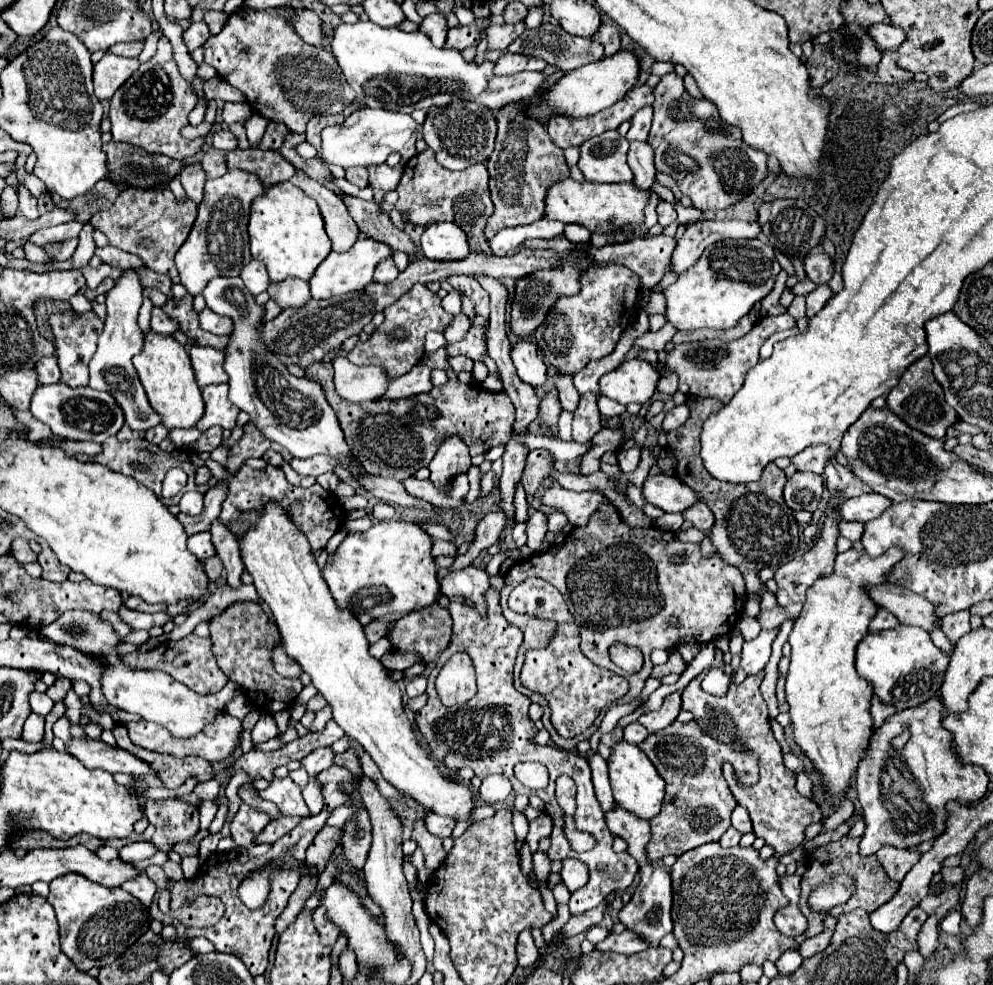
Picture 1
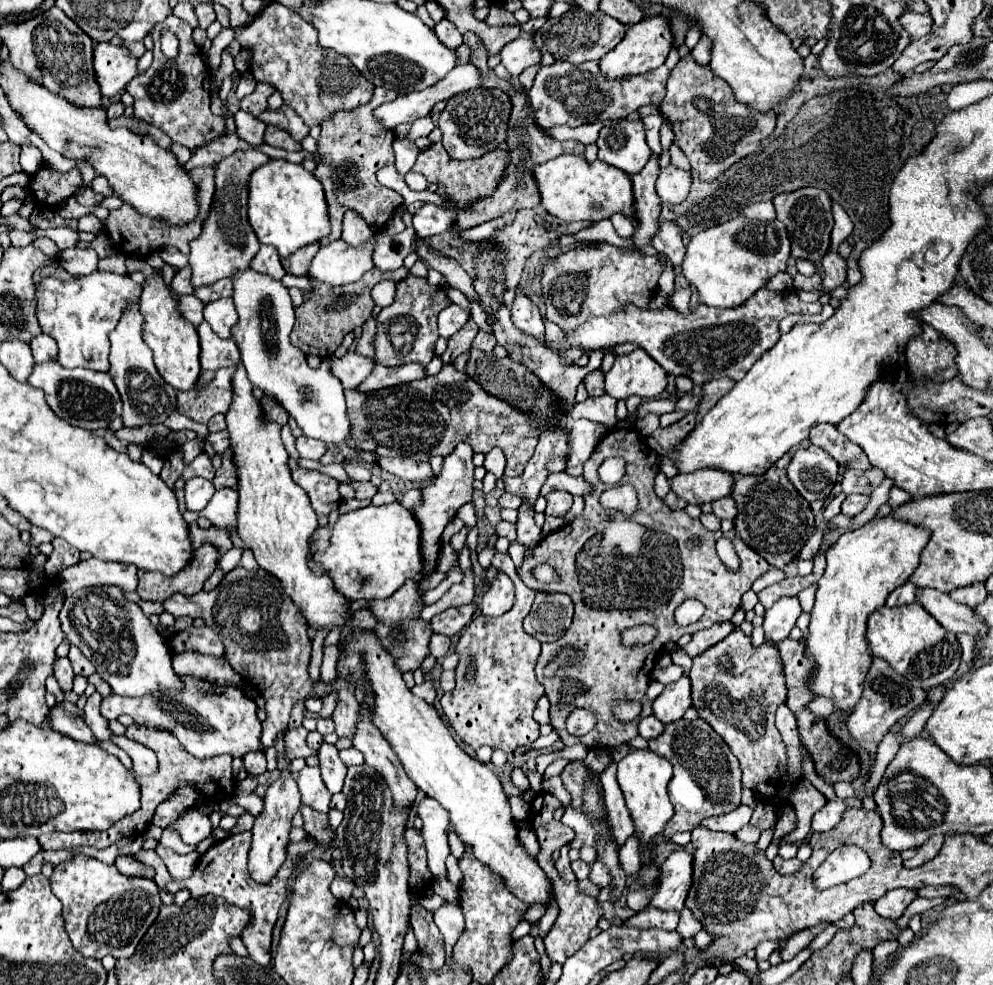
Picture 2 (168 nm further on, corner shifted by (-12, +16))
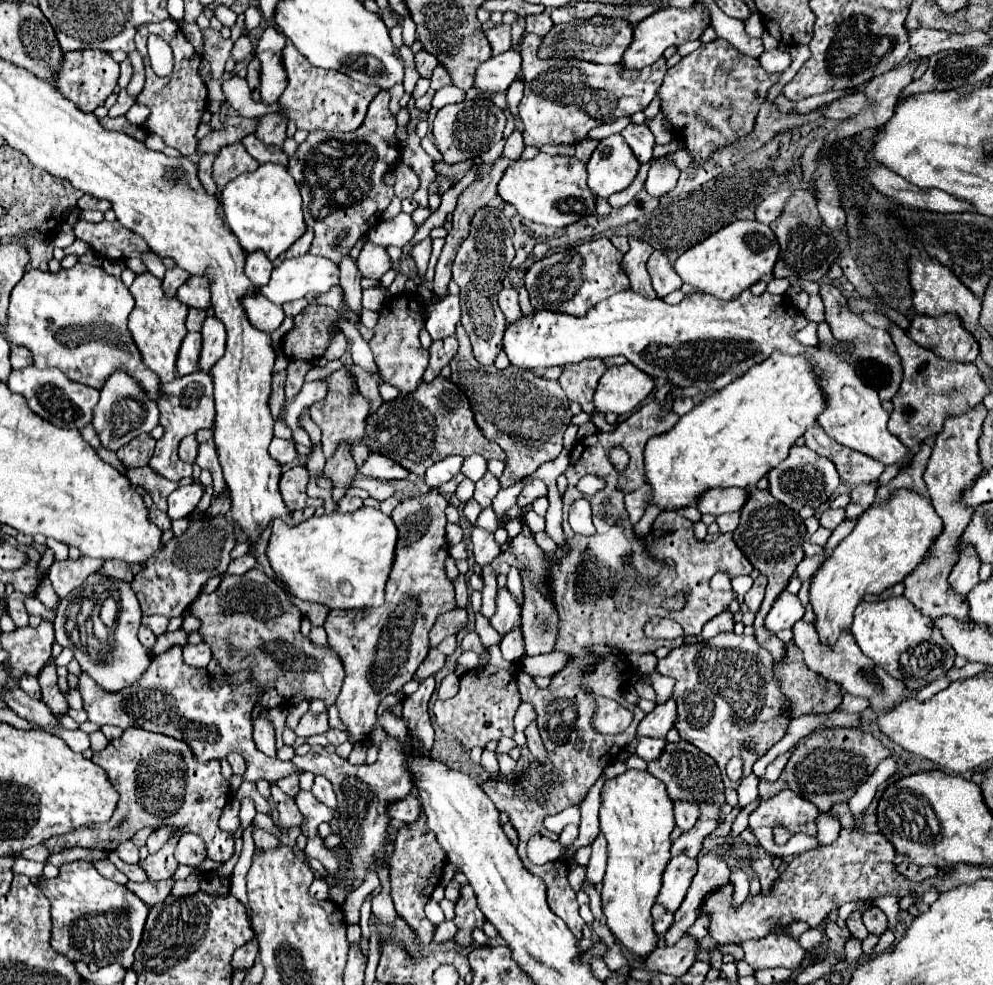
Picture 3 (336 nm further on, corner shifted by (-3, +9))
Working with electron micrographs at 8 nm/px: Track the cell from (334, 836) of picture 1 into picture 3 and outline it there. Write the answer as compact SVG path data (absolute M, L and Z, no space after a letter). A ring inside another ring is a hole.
M272 785L272 799L274 799L274 805L280 813L282 827L290 829L290 827L300 827L302 825L302 813L298 811L294 799L290 795L286 795L278 785Z

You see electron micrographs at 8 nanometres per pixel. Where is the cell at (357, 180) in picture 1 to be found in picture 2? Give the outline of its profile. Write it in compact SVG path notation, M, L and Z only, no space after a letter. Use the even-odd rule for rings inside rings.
M375 88L373 98L365 108L359 108L355 112L337 112L333 120L321 124L321 136L317 138L317 152L315 152L315 170L313 176L323 184L325 190L325 202L327 212L331 220L331 234L321 240L321 244L329 244L341 236L341 222L347 210L357 212L373 232L381 232L387 220L393 216L393 212L403 204L403 196L399 192L393 192L377 182L377 170L393 164L393 140L395 134L391 130L385 130L379 120L373 116L373 110L385 102L391 102L399 96L395 90L387 88ZM357 138L365 140L357 140ZM337 186L343 192L337 192Z

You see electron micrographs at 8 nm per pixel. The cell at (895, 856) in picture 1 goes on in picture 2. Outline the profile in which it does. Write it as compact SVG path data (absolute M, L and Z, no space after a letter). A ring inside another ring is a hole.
M933 836L933 840L931 840L931 842L927 842L923 848L919 848L919 852L917 852L913 858L905 860L905 862L903 862L903 866L907 866L907 868L923 866L927 860L933 860L933 858L939 854L941 846L943 846L943 836Z

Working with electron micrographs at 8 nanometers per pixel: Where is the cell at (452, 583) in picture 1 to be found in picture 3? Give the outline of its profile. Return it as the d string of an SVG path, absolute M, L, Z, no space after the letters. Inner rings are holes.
M508 587L498 589L498 595L496 595L496 613L490 617L490 625L500 635L506 635L510 629L520 625L520 609L514 603L514 597L510 595Z

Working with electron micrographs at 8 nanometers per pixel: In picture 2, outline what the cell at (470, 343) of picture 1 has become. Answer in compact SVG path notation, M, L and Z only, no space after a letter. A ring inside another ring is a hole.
M469 318L467 320L467 324L455 334L455 336L451 336L449 338L449 342L447 342L447 350L445 350L445 354L441 356L441 360L443 360L443 364L449 364L449 362L453 362L459 354L463 354L463 352L467 352L469 348L471 348L471 344L473 344L473 338L475 338L475 334L477 334L477 324Z

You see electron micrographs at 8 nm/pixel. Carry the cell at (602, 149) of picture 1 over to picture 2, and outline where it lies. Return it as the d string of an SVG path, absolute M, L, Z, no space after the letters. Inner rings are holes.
M621 122L617 126L605 126L597 138L597 158L609 166L623 170L629 176L641 172L649 162L651 150L643 140L643 122Z

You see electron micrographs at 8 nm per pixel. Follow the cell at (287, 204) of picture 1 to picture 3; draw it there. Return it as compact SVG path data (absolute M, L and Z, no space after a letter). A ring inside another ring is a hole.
M264 163L252 173L242 173L222 189L222 209L224 221L238 237L246 253L264 251L270 261L284 253L294 241L298 241L304 231L302 197L298 185L286 171L286 165Z

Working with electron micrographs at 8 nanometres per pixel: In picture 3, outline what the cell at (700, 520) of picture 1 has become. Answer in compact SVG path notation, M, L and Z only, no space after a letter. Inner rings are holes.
M738 513L718 515L718 517L716 517L716 523L718 523L718 527L720 527L720 533L732 533L732 531L738 527L738 519L740 519Z

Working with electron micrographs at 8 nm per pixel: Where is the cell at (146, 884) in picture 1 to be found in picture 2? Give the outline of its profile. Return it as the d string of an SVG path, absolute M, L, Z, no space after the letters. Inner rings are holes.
M117 856L115 866L119 868L121 874L125 876L143 876L143 878L153 878L153 868L137 862L133 856Z

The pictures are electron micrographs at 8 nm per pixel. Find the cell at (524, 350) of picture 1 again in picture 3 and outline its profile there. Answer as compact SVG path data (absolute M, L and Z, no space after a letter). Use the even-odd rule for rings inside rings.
M502 289L498 293L498 303L500 303L500 309L502 309L506 321L518 323L518 319L522 317L522 309L518 305L518 291L516 289Z

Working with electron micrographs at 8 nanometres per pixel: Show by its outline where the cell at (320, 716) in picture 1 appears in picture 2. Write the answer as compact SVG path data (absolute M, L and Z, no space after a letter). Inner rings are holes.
M306 709L304 710L304 717L315 718L317 721L316 730L323 736L335 731L335 726L332 717L322 719L319 718L318 714L309 713Z

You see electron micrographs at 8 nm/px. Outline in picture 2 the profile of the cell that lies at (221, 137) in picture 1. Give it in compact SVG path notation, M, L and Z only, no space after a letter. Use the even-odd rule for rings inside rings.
M239 110L235 114L235 126L237 126L237 134L251 146L259 146L263 144L263 134L265 134L265 124L261 120L257 120L255 116L251 116L249 112Z

